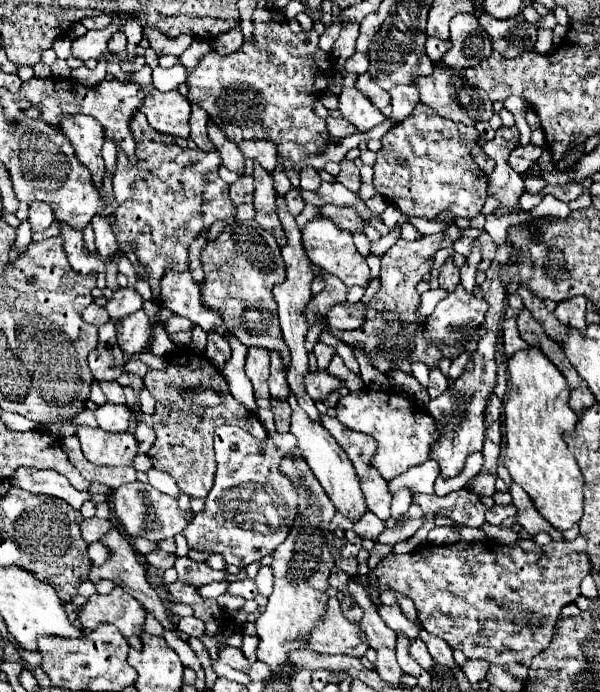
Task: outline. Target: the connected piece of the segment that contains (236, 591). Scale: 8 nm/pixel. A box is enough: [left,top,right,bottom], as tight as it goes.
[227,578,259,600]

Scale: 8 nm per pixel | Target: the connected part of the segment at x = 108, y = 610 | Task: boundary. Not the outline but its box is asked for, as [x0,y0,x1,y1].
[79,588,145,648]

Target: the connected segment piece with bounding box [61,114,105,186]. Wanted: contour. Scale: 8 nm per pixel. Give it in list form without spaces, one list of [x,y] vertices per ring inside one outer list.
[[[73,114],[73,116],[63,116],[61,130],[71,140],[77,160],[81,160],[85,168],[89,168],[93,184],[99,186],[105,176],[105,166],[101,158],[101,146],[103,146],[101,124],[93,116]]]

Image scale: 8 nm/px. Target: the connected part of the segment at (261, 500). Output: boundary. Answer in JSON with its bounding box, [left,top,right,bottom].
[183,426,297,568]

